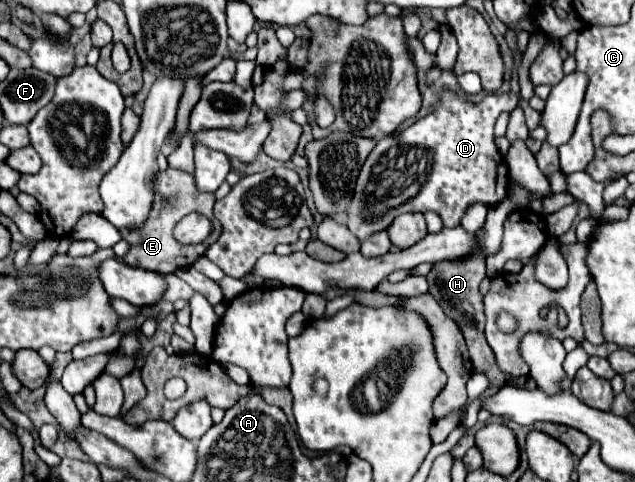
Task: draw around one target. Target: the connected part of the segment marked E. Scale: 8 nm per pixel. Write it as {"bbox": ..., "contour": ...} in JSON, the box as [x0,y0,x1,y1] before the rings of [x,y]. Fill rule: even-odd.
{"bbox":[120,167,222,273],"contour":[[[168,167],[166,171],[158,171],[158,177],[154,179],[154,201],[152,201],[152,209],[150,209],[148,219],[144,221],[144,225],[140,229],[130,229],[130,227],[120,229],[122,239],[132,245],[128,249],[128,253],[124,255],[124,263],[130,267],[142,267],[142,269],[158,271],[158,273],[174,273],[176,269],[190,267],[198,257],[202,257],[208,251],[208,247],[222,233],[222,225],[212,217],[214,203],[216,203],[214,193],[198,191],[194,175],[190,175],[186,171],[172,169],[172,167]],[[192,211],[206,215],[214,223],[214,233],[208,237],[208,241],[204,241],[204,247],[192,247],[192,245],[184,247],[172,235],[172,229],[176,227],[176,223]]]}

